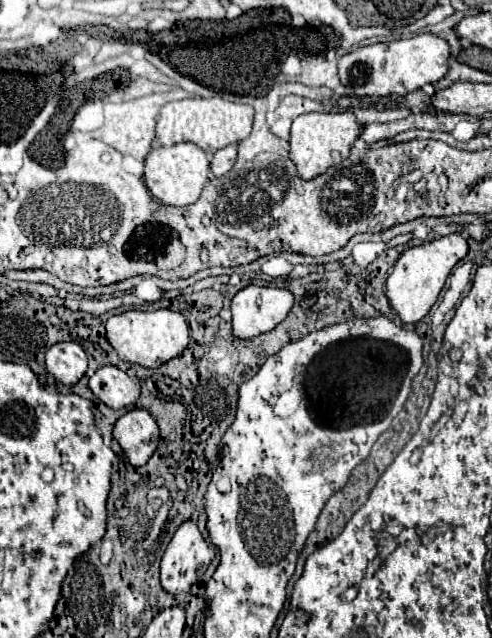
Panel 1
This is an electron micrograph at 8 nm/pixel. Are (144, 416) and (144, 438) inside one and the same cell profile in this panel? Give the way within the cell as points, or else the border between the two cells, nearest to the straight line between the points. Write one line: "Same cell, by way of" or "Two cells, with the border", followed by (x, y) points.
Same cell, by way of (147, 427)

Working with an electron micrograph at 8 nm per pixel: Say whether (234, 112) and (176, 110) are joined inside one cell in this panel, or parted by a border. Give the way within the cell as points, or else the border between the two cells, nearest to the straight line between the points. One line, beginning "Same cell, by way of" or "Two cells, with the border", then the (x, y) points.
Same cell, by way of (205, 106)

